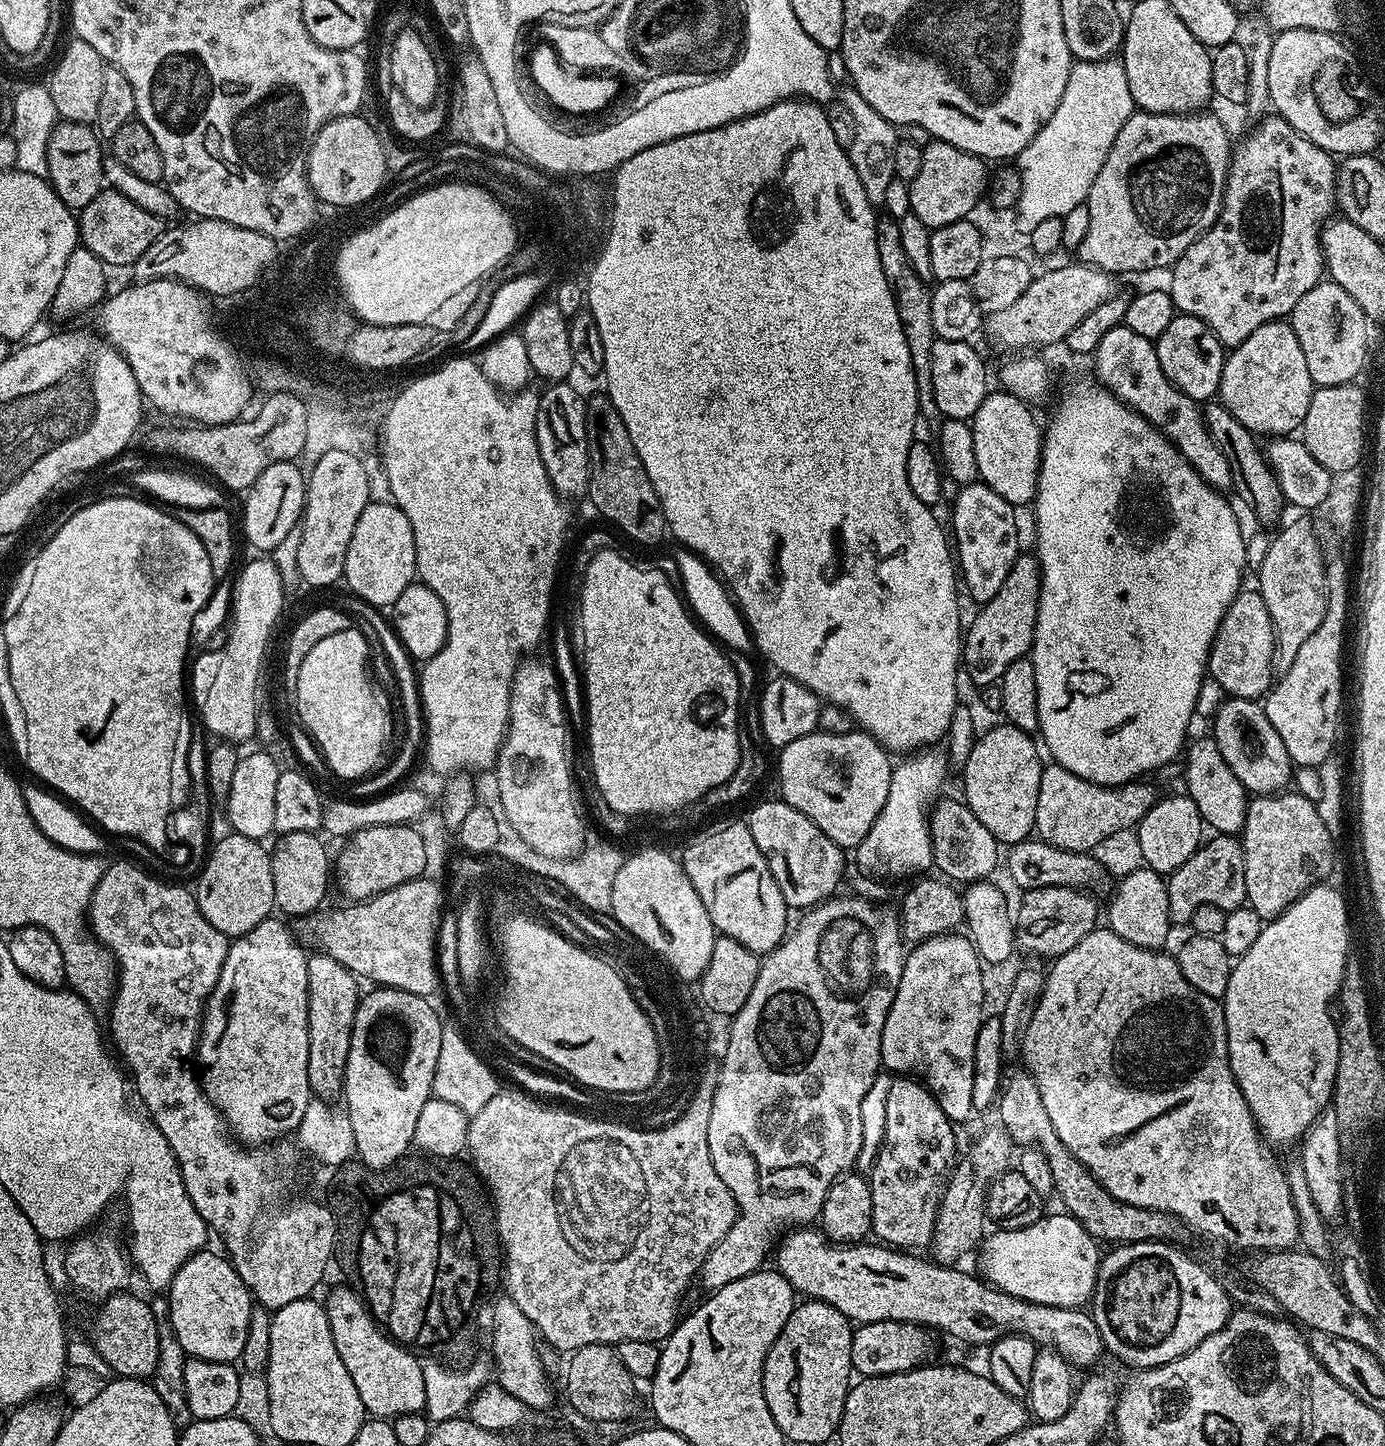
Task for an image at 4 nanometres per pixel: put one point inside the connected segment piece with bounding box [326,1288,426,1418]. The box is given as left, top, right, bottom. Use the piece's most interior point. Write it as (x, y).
(390, 1381)

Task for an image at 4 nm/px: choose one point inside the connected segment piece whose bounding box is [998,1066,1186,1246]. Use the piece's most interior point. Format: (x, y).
(1021, 1112)

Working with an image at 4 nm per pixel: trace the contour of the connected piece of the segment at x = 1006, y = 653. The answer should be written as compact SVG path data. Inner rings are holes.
M1035 555L1017 557L1006 581L990 602L981 605L972 622L967 623L961 641L961 663L965 675L981 688L999 681L1010 663L1023 659L1032 649L1040 597L1040 566Z

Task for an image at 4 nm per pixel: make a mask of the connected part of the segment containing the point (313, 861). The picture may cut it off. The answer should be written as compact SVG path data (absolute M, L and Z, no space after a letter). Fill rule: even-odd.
M285 832L276 845L271 845L272 873L274 874L275 911L285 917L303 918L321 907L328 892L328 852L321 837L314 832Z

